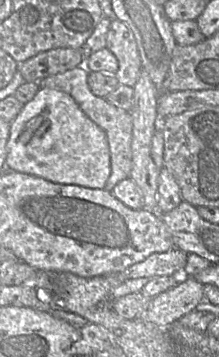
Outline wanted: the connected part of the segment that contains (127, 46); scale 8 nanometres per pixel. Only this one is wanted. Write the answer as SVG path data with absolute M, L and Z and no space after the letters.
M117 19L111 20L106 39L106 48L118 60L115 76L119 84L134 87L142 71L142 61L135 36L129 26Z

